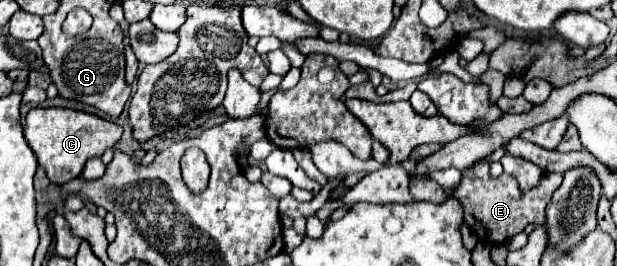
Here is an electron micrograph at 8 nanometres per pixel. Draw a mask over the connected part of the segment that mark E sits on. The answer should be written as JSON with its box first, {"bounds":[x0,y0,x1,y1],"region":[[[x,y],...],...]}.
{"bounds":[455,162,563,244],"region":[[[487,162],[477,164],[475,172],[465,172],[461,184],[455,190],[455,196],[461,200],[461,204],[465,208],[465,224],[469,224],[471,228],[483,226],[487,230],[489,242],[493,242],[493,244],[507,242],[511,236],[523,232],[523,228],[529,222],[535,226],[543,224],[545,204],[549,202],[549,198],[553,196],[553,190],[557,190],[563,180],[561,174],[545,174],[539,186],[535,186],[527,192],[521,192],[511,176],[501,174],[497,178],[489,178],[487,174],[489,174]]]}

